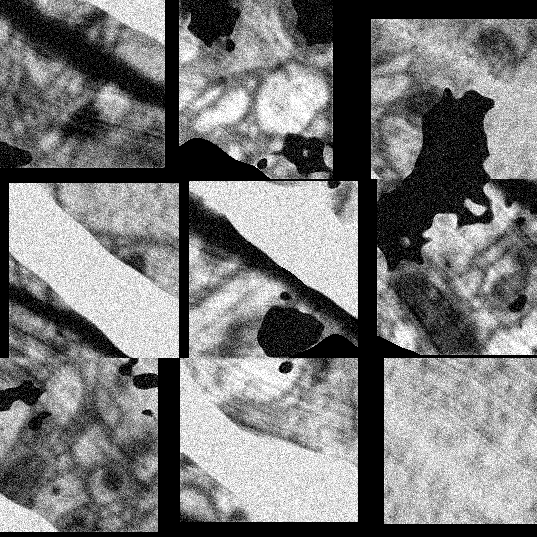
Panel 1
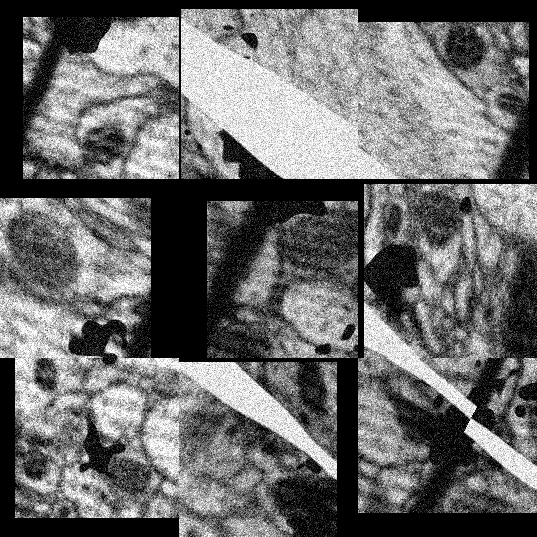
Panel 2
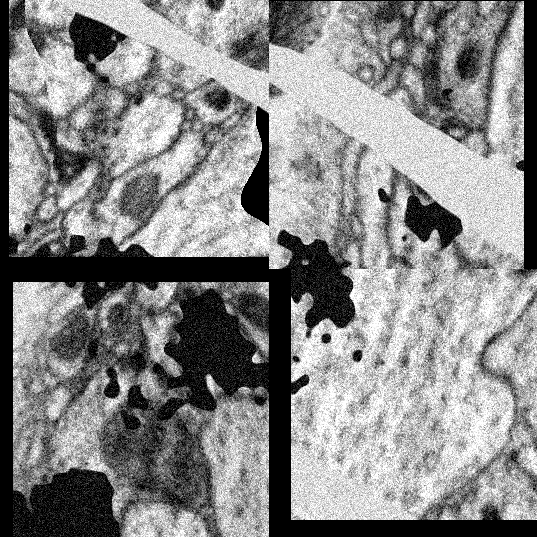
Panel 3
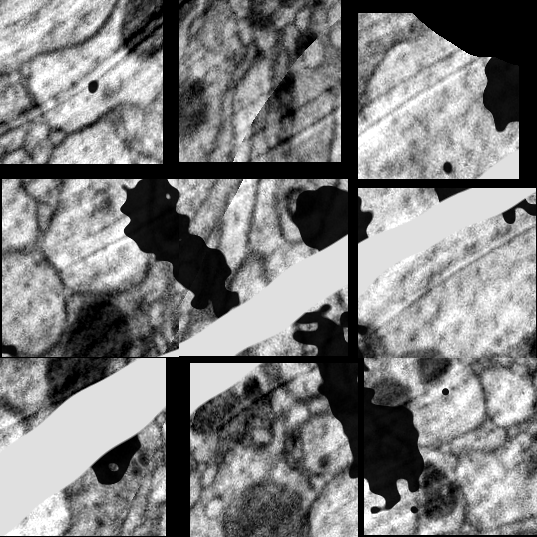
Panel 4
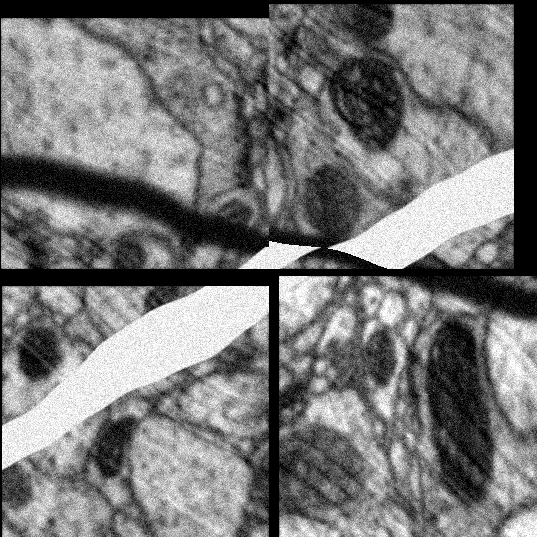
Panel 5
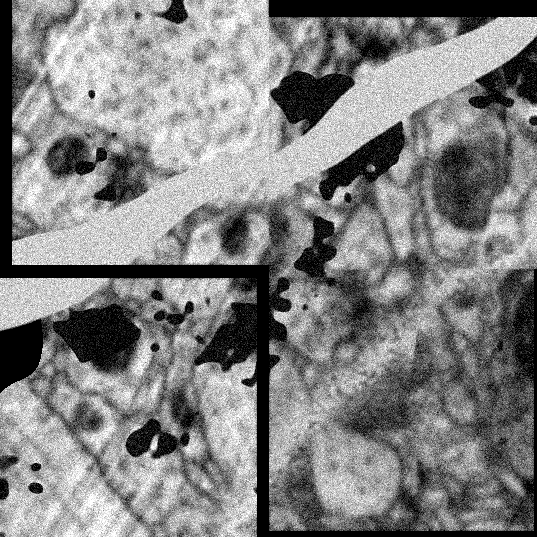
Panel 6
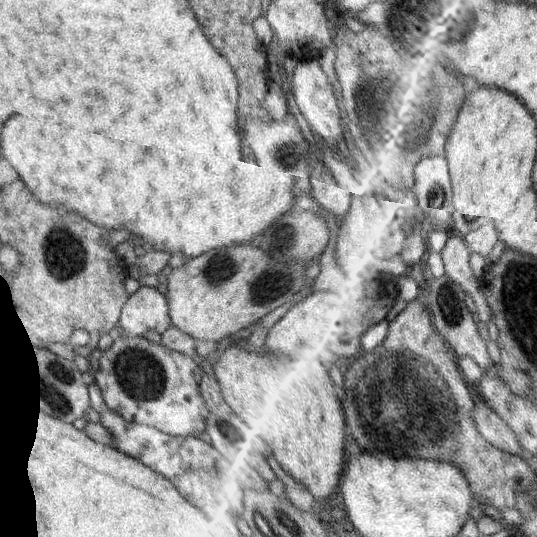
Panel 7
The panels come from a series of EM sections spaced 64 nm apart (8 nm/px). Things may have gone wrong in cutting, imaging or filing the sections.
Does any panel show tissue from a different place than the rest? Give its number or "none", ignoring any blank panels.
none

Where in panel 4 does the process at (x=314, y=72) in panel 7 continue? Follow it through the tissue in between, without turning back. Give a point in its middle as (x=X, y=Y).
(x=251, y=98)

